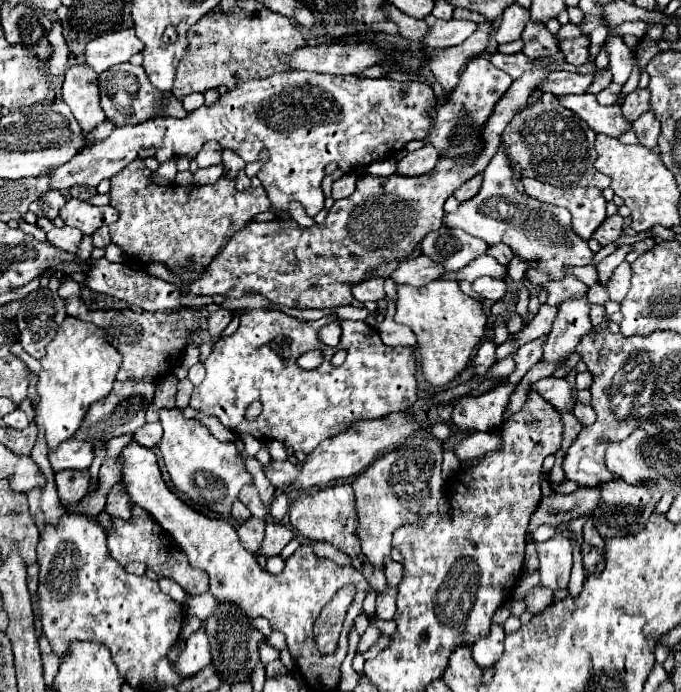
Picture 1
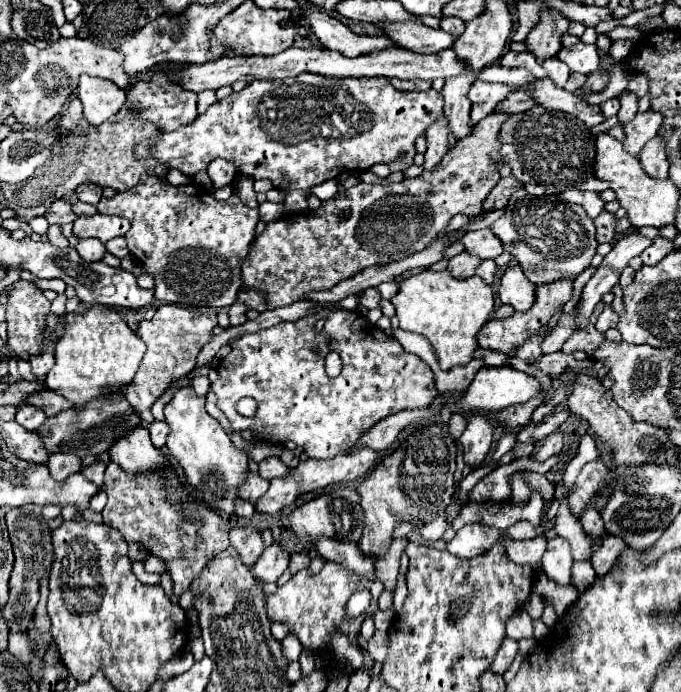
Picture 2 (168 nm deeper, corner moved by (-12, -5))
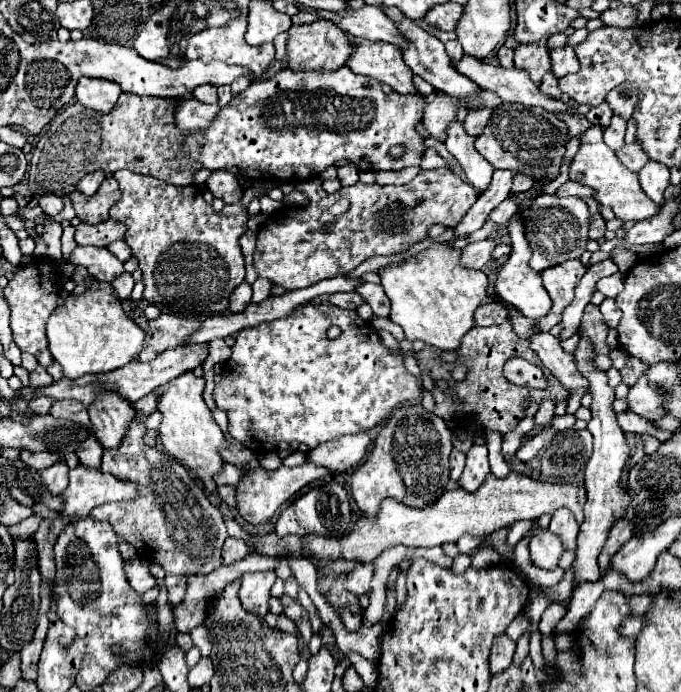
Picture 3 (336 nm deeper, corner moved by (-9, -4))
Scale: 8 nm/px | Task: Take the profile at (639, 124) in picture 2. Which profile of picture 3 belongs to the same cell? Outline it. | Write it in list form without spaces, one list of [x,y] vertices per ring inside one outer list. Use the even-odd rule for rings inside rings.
[[[633,141],[633,143],[629,143],[629,145],[623,145],[615,155],[619,157],[619,161],[621,161],[625,167],[629,167],[629,169],[635,171],[635,173],[649,161],[649,157],[645,157],[645,151],[641,149],[641,145],[637,145],[637,141]]]

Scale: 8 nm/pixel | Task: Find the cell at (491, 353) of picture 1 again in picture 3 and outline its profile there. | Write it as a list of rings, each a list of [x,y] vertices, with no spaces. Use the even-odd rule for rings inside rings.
[[[357,433],[357,435],[345,435],[335,441],[323,443],[307,453],[307,459],[311,459],[317,465],[325,465],[327,469],[335,473],[349,471],[357,467],[363,457],[367,455],[367,447],[371,445],[369,433]]]

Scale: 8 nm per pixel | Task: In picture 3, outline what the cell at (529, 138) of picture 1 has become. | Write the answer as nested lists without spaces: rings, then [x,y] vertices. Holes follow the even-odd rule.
[[[503,103],[489,119],[485,131],[477,137],[475,147],[495,169],[511,169],[515,173],[525,173],[533,181],[553,181],[559,175],[563,147],[569,139],[571,137],[565,121],[561,121],[555,113],[549,113],[541,107]]]

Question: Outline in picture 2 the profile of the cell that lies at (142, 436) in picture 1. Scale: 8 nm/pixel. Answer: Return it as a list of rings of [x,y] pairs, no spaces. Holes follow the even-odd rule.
[[[152,422],[150,424],[150,440],[156,448],[164,448],[168,436],[168,424],[166,422]]]

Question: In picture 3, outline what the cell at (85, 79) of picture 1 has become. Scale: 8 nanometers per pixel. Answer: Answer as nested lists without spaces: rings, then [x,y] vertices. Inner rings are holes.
[[[81,77],[77,83],[77,101],[85,109],[93,109],[97,113],[109,113],[121,95],[121,87],[113,81],[105,79],[89,79]]]

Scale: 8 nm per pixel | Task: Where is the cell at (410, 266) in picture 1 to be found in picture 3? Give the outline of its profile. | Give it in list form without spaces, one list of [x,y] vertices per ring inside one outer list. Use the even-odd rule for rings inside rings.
[[[485,239],[485,241],[477,241],[477,243],[469,243],[463,251],[461,251],[461,265],[469,267],[469,269],[483,269],[489,259],[491,259],[491,251],[497,243],[493,239]]]

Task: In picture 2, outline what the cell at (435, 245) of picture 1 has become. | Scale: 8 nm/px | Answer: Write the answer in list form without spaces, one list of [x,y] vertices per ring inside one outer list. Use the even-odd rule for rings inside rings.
[[[484,228],[484,230],[478,230],[478,232],[468,232],[462,238],[462,244],[466,246],[468,252],[480,256],[482,260],[496,258],[504,252],[500,238],[490,228]]]

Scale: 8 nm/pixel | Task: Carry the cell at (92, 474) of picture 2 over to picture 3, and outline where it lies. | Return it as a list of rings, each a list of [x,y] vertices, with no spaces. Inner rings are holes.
[[[93,435],[87,441],[83,441],[77,449],[77,457],[81,465],[85,465],[87,469],[101,469],[101,455],[103,455],[103,447],[95,441]]]

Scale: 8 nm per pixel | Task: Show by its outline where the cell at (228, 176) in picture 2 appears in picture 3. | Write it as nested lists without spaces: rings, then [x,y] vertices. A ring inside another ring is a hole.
[[[225,169],[211,171],[211,177],[207,179],[207,189],[213,193],[213,197],[221,197],[225,203],[235,203],[243,195],[237,177]]]

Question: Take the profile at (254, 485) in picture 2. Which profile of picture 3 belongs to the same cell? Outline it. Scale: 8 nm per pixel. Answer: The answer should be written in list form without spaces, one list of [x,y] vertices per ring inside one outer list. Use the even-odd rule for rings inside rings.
[[[225,463],[223,471],[215,475],[215,481],[217,481],[217,485],[233,485],[233,487],[237,487],[243,477],[245,477],[245,473],[241,469],[237,469],[235,465]]]

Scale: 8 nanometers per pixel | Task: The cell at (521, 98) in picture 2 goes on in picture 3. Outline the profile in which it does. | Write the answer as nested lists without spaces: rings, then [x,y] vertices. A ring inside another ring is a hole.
[[[489,107],[489,109],[473,109],[473,111],[469,111],[467,119],[463,121],[465,131],[467,131],[469,135],[473,135],[473,137],[481,135],[483,129],[485,129],[485,125],[487,125],[487,121],[489,121],[489,117],[491,117],[495,111],[497,111],[495,107]]]

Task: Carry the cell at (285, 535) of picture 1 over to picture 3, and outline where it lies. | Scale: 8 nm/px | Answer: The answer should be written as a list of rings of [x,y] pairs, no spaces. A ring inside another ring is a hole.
[[[245,573],[239,589],[239,599],[245,605],[245,609],[263,617],[269,611],[267,599],[275,579],[277,579],[275,573]]]

